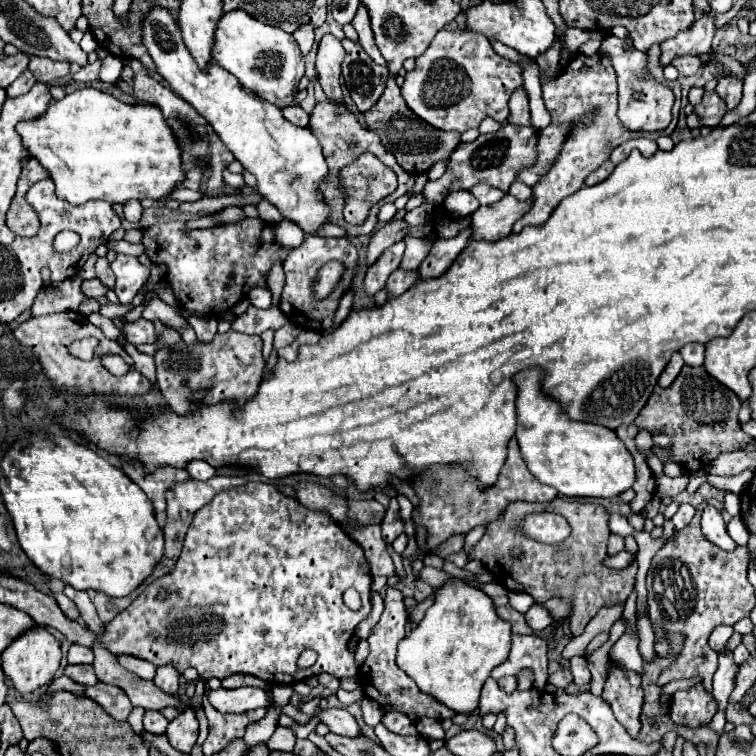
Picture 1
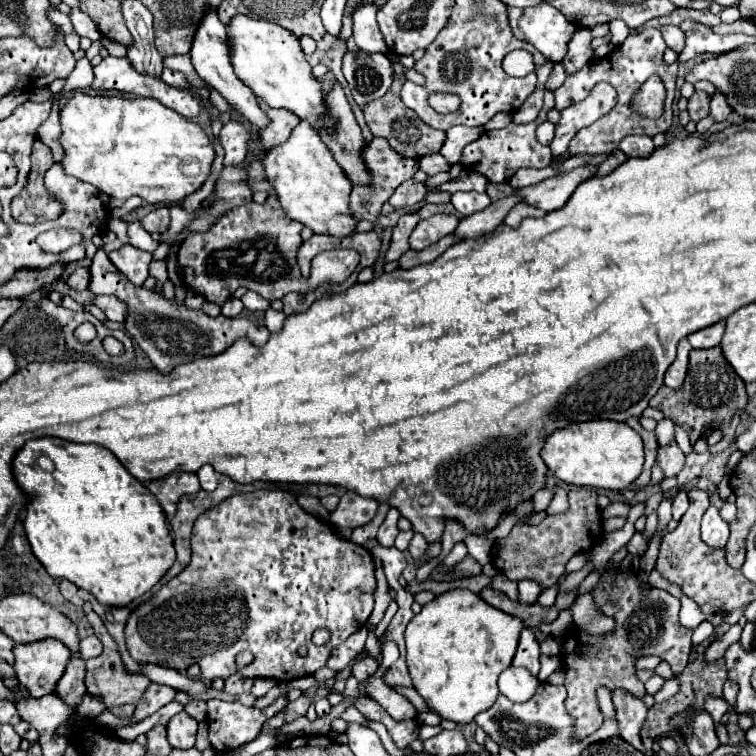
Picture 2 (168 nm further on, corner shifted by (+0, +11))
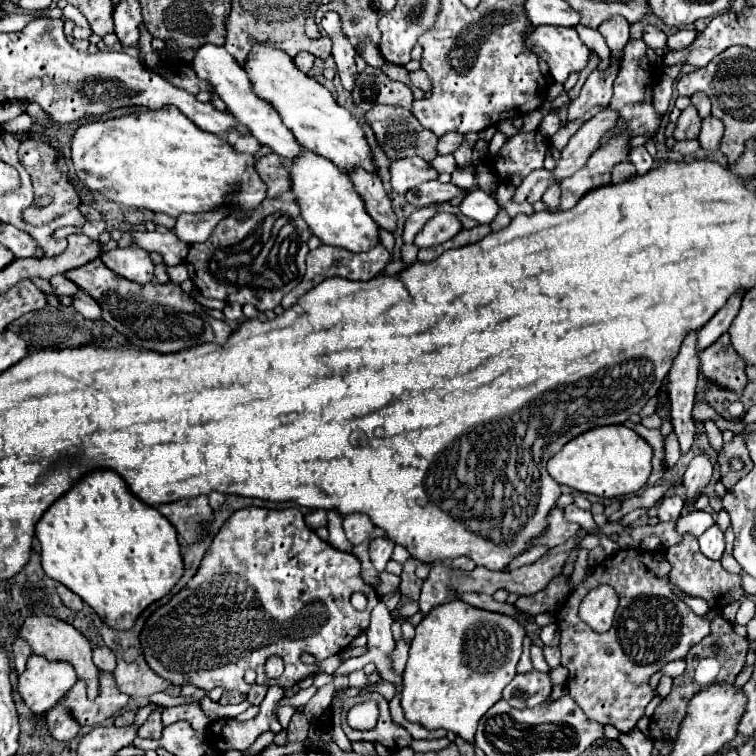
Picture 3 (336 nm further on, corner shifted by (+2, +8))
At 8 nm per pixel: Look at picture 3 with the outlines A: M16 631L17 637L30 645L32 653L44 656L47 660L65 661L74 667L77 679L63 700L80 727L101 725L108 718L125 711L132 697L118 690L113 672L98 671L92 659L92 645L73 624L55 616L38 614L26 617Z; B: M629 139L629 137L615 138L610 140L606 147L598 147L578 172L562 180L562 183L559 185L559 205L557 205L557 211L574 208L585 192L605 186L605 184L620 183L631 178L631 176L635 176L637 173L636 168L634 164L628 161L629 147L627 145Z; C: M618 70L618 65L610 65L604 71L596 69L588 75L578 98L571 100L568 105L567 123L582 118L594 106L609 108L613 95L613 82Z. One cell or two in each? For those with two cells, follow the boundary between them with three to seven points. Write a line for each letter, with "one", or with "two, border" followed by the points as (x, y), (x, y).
A: two, border (99, 671), (98, 689), (92, 698), (86, 693), (85, 682), (77, 679)
B: two, border (627, 161), (623, 159), (611, 169), (611, 182)
C: one

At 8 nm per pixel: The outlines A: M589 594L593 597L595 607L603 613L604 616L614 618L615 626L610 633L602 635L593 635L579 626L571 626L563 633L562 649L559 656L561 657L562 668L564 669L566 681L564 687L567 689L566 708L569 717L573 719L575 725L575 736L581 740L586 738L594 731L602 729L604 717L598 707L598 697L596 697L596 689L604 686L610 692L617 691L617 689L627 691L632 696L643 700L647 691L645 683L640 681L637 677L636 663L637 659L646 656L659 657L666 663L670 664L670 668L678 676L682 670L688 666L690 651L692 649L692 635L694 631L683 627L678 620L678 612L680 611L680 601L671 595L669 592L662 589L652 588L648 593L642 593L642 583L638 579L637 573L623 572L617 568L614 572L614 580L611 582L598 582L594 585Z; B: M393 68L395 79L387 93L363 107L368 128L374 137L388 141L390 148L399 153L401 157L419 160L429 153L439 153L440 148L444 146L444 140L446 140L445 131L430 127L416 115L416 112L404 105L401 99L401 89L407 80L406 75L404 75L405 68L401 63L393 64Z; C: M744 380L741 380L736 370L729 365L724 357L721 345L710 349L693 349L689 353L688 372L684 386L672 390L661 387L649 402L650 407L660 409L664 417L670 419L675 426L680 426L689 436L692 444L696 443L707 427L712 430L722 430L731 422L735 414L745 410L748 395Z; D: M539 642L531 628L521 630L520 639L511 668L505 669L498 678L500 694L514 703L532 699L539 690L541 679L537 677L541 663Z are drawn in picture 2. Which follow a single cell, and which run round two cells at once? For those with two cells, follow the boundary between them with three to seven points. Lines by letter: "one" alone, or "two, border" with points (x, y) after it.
A: one
B: one
C: one
D: two, border (511, 666), (524, 666), (536, 676)

